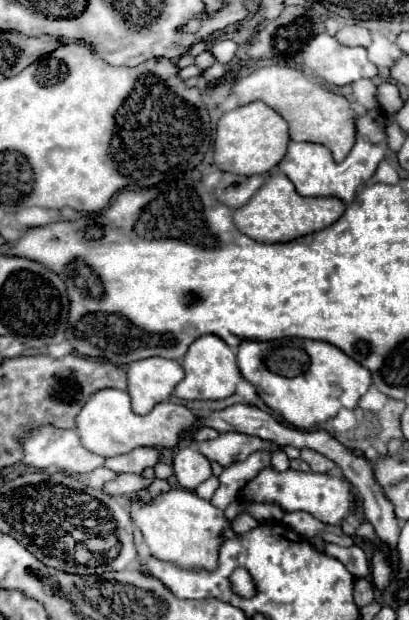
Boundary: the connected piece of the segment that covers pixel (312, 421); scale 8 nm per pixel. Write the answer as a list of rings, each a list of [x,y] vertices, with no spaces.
[[[293,339],[291,343],[300,347],[309,355],[309,369],[297,377],[283,377],[267,369],[261,341],[243,341],[237,351],[237,365],[241,375],[257,389],[257,395],[265,401],[267,407],[281,413],[283,419],[297,429],[311,429],[319,423],[325,423],[329,417],[335,417],[339,409],[355,409],[361,395],[367,393],[371,385],[371,375],[365,367],[351,361],[341,349],[331,343],[311,339]]]

